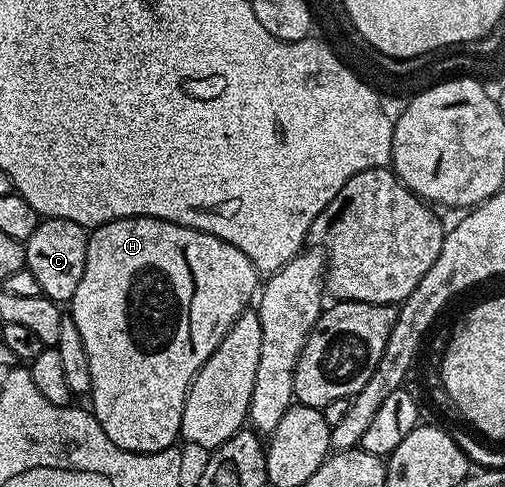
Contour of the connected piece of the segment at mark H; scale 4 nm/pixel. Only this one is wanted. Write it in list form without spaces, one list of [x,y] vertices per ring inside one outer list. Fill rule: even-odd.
[[[143,217],[120,218],[96,227],[89,234],[83,280],[75,288],[71,317],[83,336],[91,364],[91,413],[107,437],[136,454],[170,449],[181,433],[185,397],[193,377],[258,290],[259,275],[251,260],[239,248],[201,230]]]

